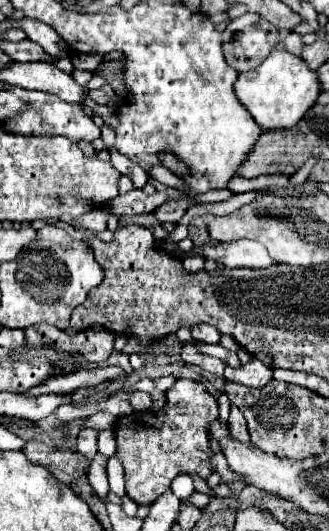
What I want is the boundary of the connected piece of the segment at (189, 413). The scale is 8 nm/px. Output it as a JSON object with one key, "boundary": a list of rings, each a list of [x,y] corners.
{"boundary":[[[178,379],[176,385],[166,391],[166,413],[162,417],[152,415],[150,411],[134,411],[116,421],[116,455],[124,465],[126,493],[138,507],[152,505],[156,497],[170,487],[170,481],[180,469],[204,479],[212,473],[208,463],[212,457],[208,449],[208,421],[214,421],[216,417],[218,403],[206,387],[194,379]]]}

